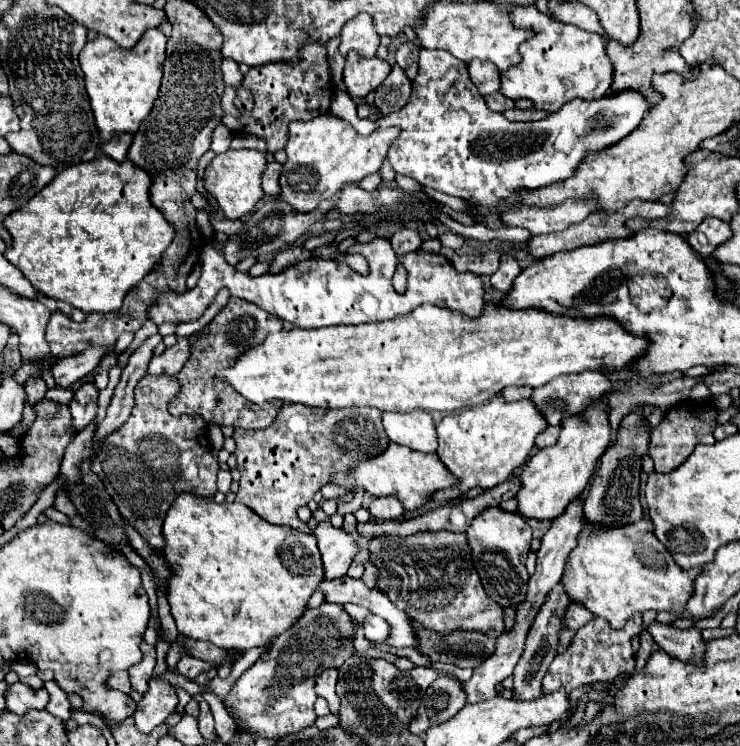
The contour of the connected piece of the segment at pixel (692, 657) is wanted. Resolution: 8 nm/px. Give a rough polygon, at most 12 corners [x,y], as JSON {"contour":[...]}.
{"contour":[[652,621],[658,647],[682,661],[702,661],[704,639],[696,627]]}

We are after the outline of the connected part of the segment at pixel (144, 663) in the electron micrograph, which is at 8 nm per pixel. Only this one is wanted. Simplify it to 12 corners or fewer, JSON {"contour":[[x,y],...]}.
{"contour":[[142,643],[144,657],[130,667],[132,689],[146,693],[156,665],[154,645]]}

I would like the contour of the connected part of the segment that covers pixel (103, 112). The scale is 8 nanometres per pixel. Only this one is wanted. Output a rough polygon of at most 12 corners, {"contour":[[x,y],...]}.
{"contour":[[166,37],[80,51],[100,145],[136,133],[160,91]]}

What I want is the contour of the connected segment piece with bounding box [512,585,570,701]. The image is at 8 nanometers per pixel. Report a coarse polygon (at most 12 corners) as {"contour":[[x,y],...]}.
{"contour":[[558,585],[526,637],[514,669],[514,701],[540,697],[552,663],[560,615],[570,605]]}

